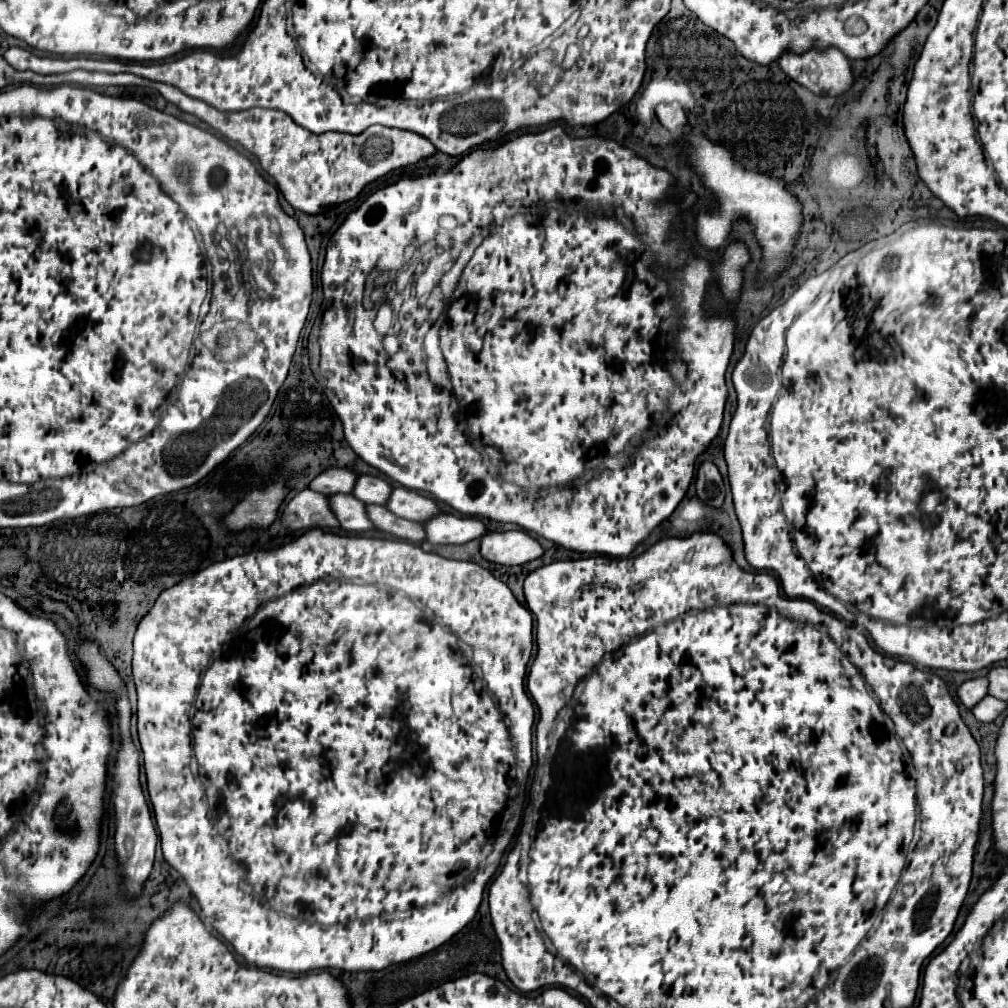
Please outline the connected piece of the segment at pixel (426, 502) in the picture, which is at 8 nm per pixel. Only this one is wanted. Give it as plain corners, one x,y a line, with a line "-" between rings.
396,486
390,492
390,498
386,502
386,508
394,512
400,518
412,520
412,522
426,522
430,516
440,512
436,502
424,494
418,494
414,490

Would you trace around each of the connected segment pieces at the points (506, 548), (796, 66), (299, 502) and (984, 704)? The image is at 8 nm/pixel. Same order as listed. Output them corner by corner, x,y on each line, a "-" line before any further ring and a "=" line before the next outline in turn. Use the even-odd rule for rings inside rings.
488,532
482,536
480,544
480,554
482,558
496,562
496,564
506,564
506,566
516,566
516,564
526,564
538,556
542,556
542,546
526,532
=
834,46
826,50
810,48
808,52
784,52
778,58
780,70
816,94
838,96
852,84
850,62
=
310,488
300,490
282,510
280,522
290,530
306,530
306,528
336,528
338,522
328,508
328,500
324,494
314,492
=
984,696
984,700
980,700
976,704
976,708
972,708
972,714
976,716
976,720
980,722
992,722
1000,712
1004,712
1006,704
994,696

